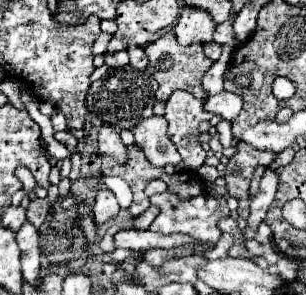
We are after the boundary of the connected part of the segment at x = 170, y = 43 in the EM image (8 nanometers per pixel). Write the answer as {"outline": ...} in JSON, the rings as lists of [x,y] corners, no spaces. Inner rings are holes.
{"outline":[[[166,32],[158,40],[150,42],[144,50],[146,50],[146,56],[150,60],[146,70],[158,80],[158,86],[160,86],[158,92],[156,92],[158,100],[168,100],[168,96],[174,90],[188,90],[188,92],[192,92],[198,98],[206,98],[204,90],[200,86],[200,78],[212,66],[212,60],[204,56],[204,48],[200,44],[182,46],[182,44],[178,44],[178,40],[174,38],[172,32]]]}

